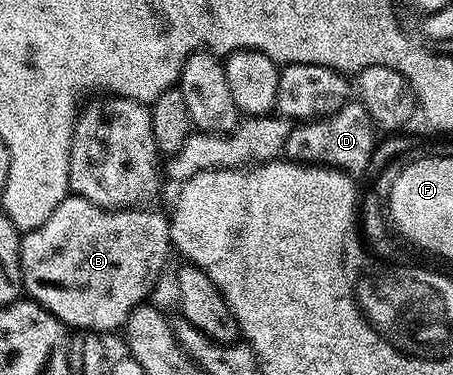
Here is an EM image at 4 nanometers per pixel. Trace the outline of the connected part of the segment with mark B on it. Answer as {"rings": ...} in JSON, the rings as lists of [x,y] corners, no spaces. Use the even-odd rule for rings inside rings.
{"rings":[[[68,196],[56,208],[51,216],[40,227],[26,231],[21,237],[21,272],[23,273],[23,288],[26,297],[32,302],[41,304],[55,318],[58,318],[64,326],[75,330],[93,330],[96,332],[108,332],[107,330],[118,331],[127,323],[127,318],[148,301],[151,289],[159,282],[163,274],[163,265],[167,262],[167,253],[172,253],[171,244],[171,223],[168,215],[155,208],[132,208],[130,210],[106,210],[97,204],[93,204],[84,198]]]}

